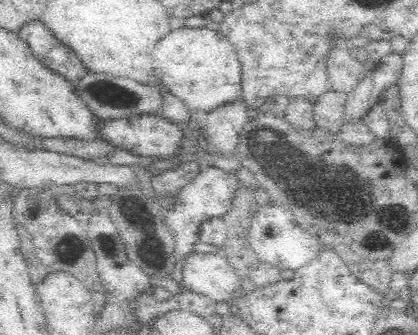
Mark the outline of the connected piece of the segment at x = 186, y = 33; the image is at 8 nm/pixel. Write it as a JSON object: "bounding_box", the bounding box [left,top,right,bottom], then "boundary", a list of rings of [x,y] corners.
{"bounding_box":[152,29,259,122],"boundary":[[[180,29],[180,31],[172,31],[168,33],[154,49],[156,53],[152,55],[154,59],[154,69],[158,73],[160,79],[155,79],[167,93],[177,97],[184,103],[184,105],[191,111],[204,111],[204,113],[211,113],[218,110],[219,107],[238,105],[244,103],[245,115],[254,122],[259,111],[250,104],[245,103],[243,89],[242,89],[242,74],[241,65],[237,58],[232,42],[223,34],[208,31],[208,29]]]}

